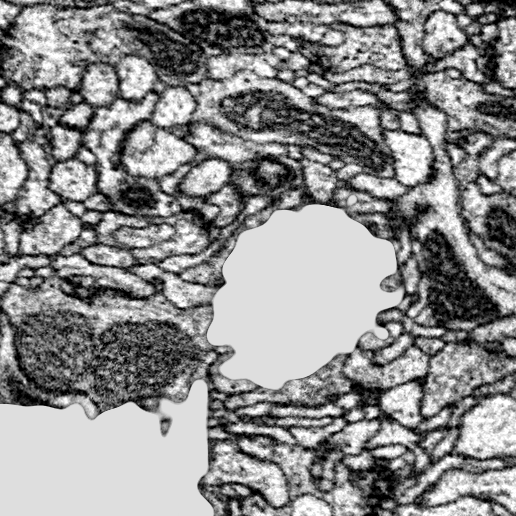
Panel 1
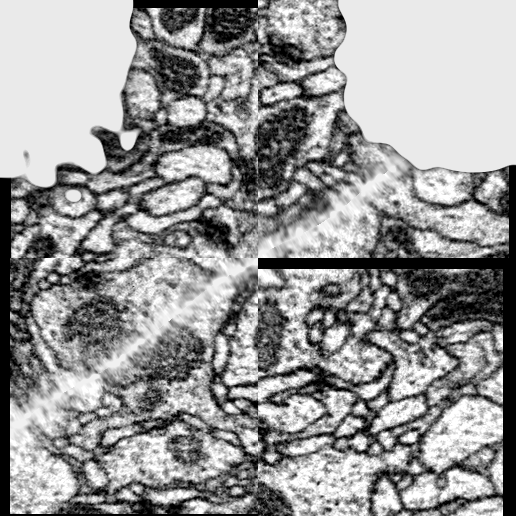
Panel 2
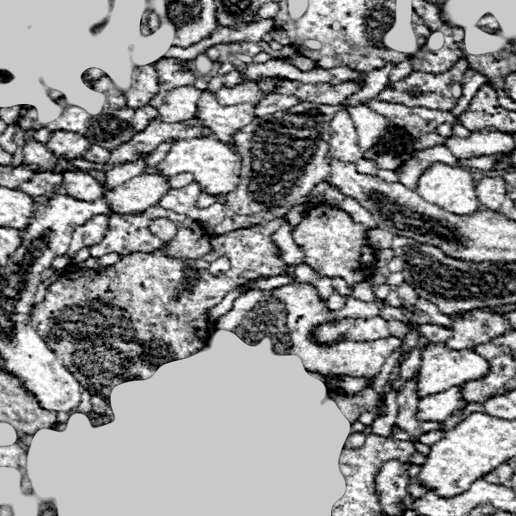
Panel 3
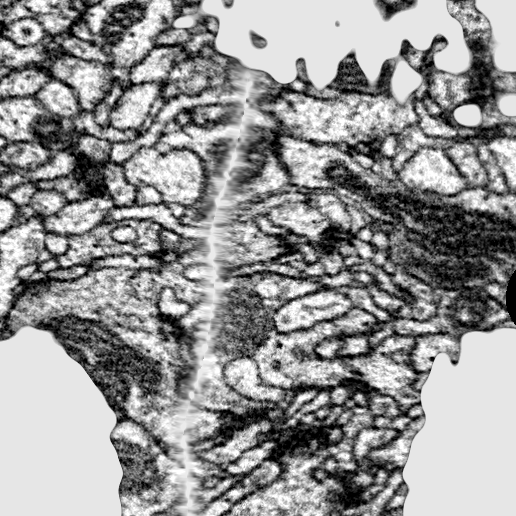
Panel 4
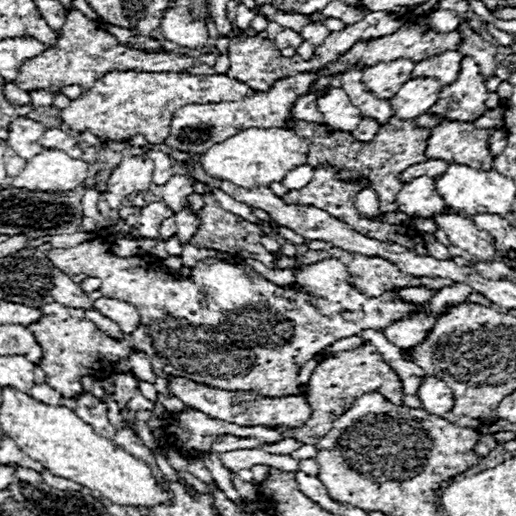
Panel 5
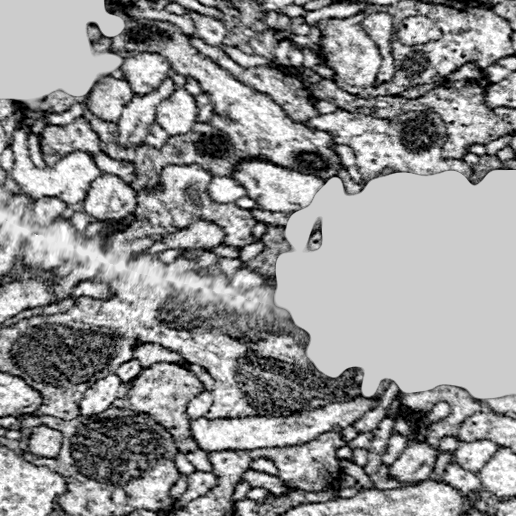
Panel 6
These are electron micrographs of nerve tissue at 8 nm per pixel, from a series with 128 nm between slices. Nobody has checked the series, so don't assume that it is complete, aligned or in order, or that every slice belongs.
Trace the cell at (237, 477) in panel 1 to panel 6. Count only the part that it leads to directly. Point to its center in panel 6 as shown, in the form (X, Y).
(118, 460)

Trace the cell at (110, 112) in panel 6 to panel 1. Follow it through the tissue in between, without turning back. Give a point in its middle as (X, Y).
(99, 85)

